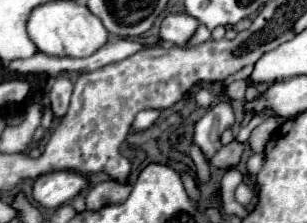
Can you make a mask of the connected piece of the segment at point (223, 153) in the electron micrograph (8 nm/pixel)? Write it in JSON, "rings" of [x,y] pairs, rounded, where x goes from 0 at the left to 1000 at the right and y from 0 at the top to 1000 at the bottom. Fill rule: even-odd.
{"rings":[[[752,632],[746,650],[726,650],[726,659],[687,704],[687,740],[713,749],[713,758],[772,749],[772,740],[779,740],[779,713],[785,713],[785,686],[792,686],[792,659],[798,659],[798,650],[772,641],[772,632]]]}

